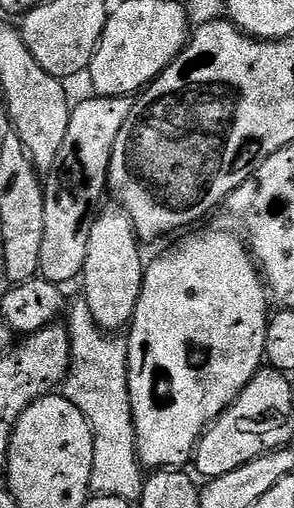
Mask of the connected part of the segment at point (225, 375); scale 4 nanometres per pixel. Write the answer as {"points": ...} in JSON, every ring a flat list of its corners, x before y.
{"points":[[198,232,190,236,179,248,171,250,167,256,145,265,143,286,139,301,136,302,134,319,128,325,128,388,132,402,132,418,136,430,136,450,138,462,146,470,161,470,163,468,181,469,191,463,194,449,202,439,206,429,234,404,234,400,252,382,254,375,263,367,266,358,266,326,272,312,272,304,268,299,268,289,264,277,248,247,247,241,241,235,233,236,230,232]]}

